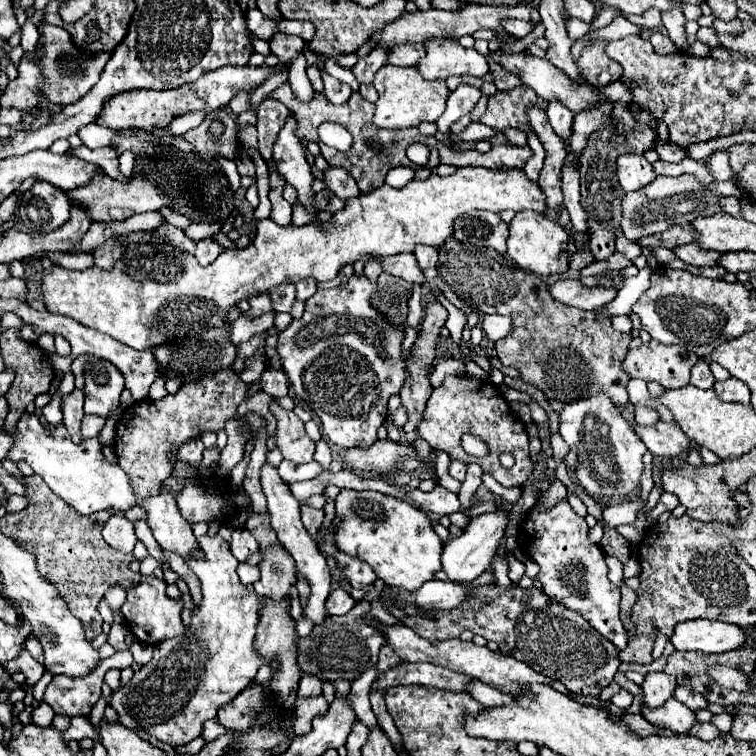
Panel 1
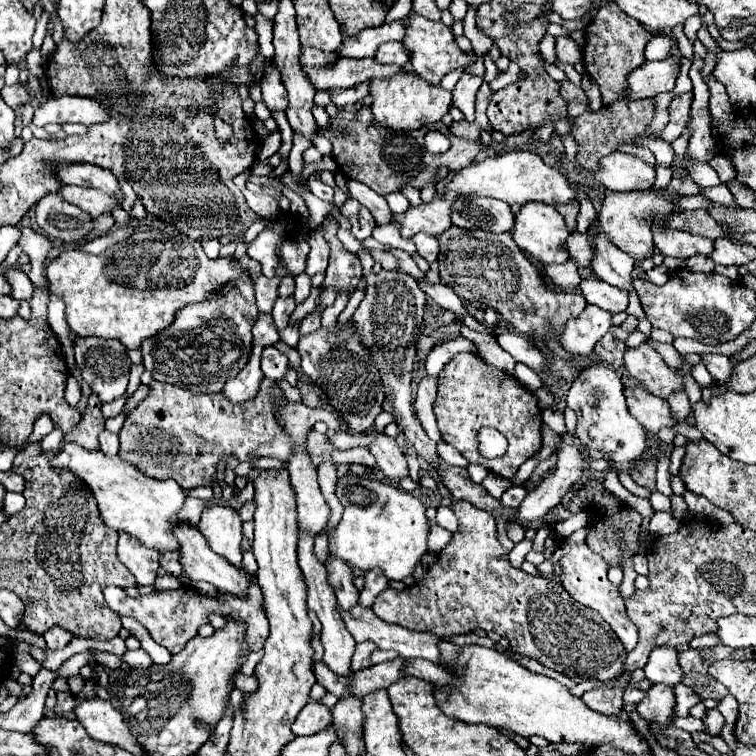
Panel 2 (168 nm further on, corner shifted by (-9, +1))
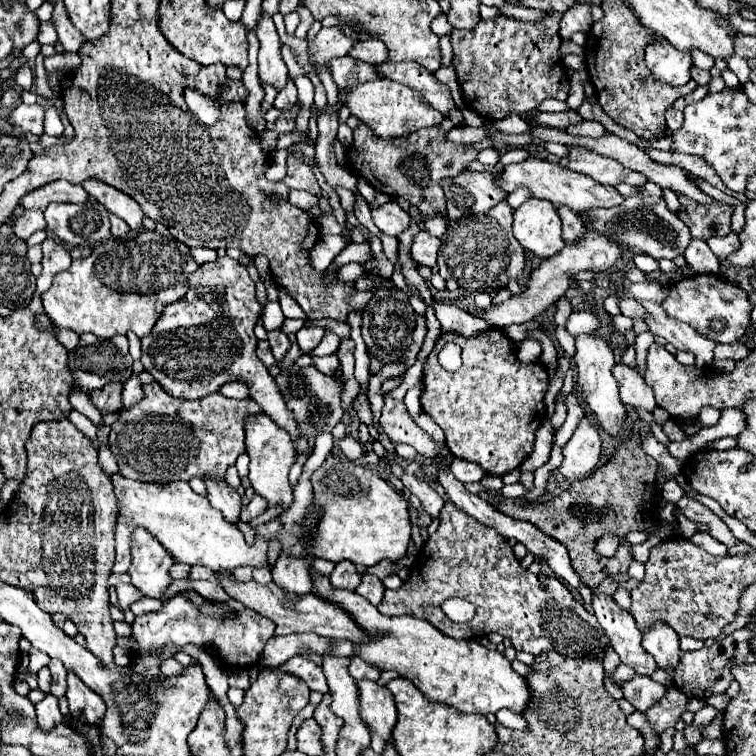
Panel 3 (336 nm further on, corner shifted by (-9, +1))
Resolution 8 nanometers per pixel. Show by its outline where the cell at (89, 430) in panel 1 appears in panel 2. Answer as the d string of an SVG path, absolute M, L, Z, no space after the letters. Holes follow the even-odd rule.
M126 394L124 396L120 396L118 400L114 400L114 402L110 402L110 404L104 404L102 406L102 414L104 414L104 418L114 418L114 416L118 416L120 412L122 412L122 408L124 408L124 404L126 404Z

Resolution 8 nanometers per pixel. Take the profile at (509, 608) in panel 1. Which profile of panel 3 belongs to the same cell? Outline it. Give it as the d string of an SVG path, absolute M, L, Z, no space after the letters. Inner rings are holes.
M446 502L438 530L424 542L408 582L398 590L386 590L378 606L384 616L414 616L432 622L442 634L456 640L480 638L498 632L512 640L516 650L544 654L558 650L568 658L604 658L610 646L596 616L576 602L570 590L556 578L532 574L514 558L508 540L498 530L470 518L454 502ZM448 598L464 598L476 606L476 616L466 624L454 624L440 608Z

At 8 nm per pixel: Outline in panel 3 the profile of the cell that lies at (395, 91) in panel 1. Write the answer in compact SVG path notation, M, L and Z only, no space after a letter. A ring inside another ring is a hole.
M386 78L358 84L356 88L352 88L346 104L350 108L350 114L356 116L362 124L366 124L380 138L396 138L396 136L412 134L414 130L420 130L426 126L438 126L446 118L442 112L434 110L426 102L422 92L408 88L404 84L398 84L398 82L386 80Z

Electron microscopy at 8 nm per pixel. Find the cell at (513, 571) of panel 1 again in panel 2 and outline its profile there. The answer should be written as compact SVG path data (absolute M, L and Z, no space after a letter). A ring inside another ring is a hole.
M524 538L520 544L516 544L512 550L510 550L510 564L514 566L514 568L520 568L522 566L522 562L524 562L524 558L526 558L526 554L532 550L532 542L528 540L528 538Z

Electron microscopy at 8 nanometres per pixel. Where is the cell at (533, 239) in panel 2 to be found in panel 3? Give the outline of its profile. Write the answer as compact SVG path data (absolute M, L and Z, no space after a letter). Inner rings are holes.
M528 198L514 210L514 238L524 250L530 250L542 260L562 250L564 240L560 230L562 222L552 202Z

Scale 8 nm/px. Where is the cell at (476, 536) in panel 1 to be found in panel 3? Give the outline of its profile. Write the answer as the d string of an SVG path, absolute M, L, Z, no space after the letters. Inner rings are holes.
M582 418L574 436L562 448L562 464L558 472L564 478L580 480L594 472L600 458L600 432L590 418Z

